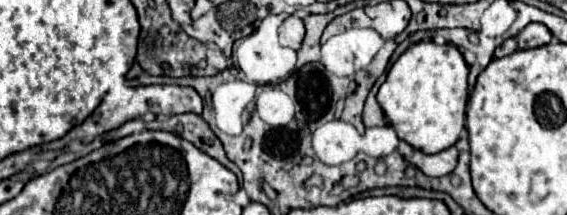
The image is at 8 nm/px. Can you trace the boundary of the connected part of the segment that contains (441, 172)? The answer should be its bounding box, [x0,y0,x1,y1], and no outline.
[399,142,459,176]

